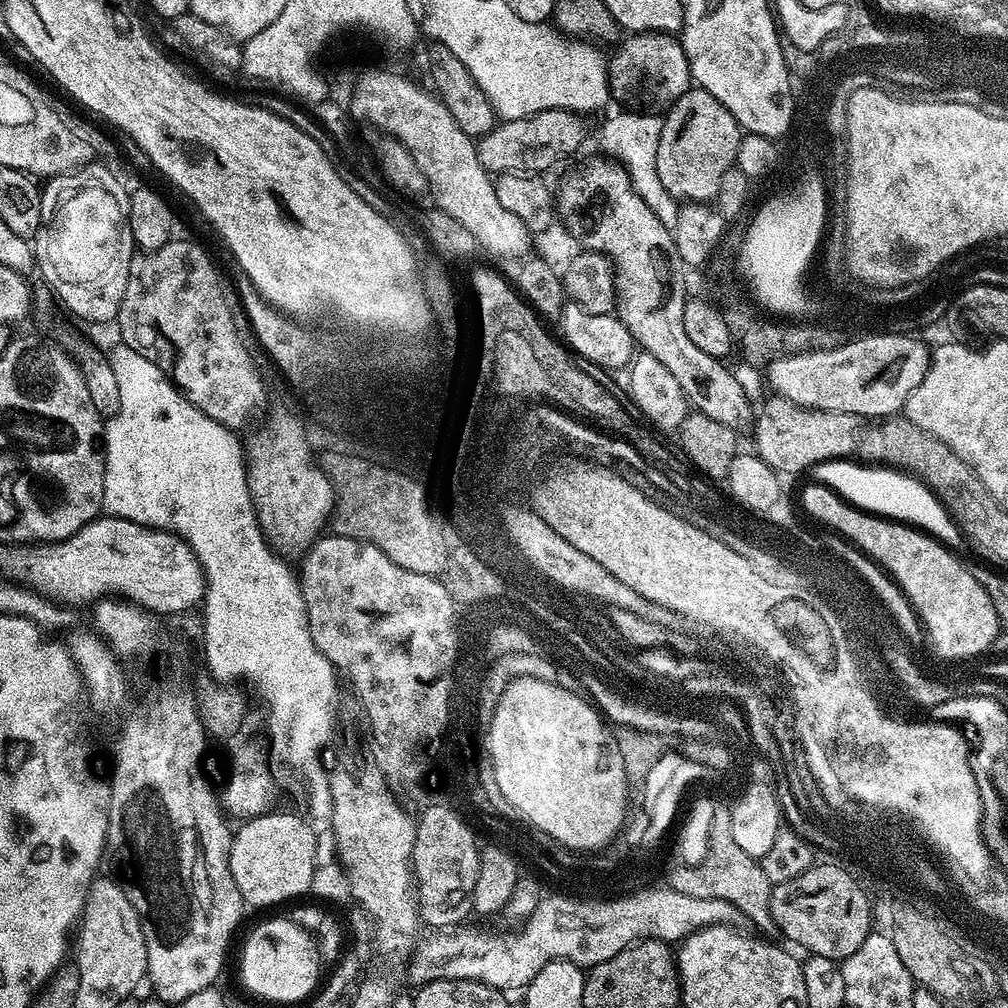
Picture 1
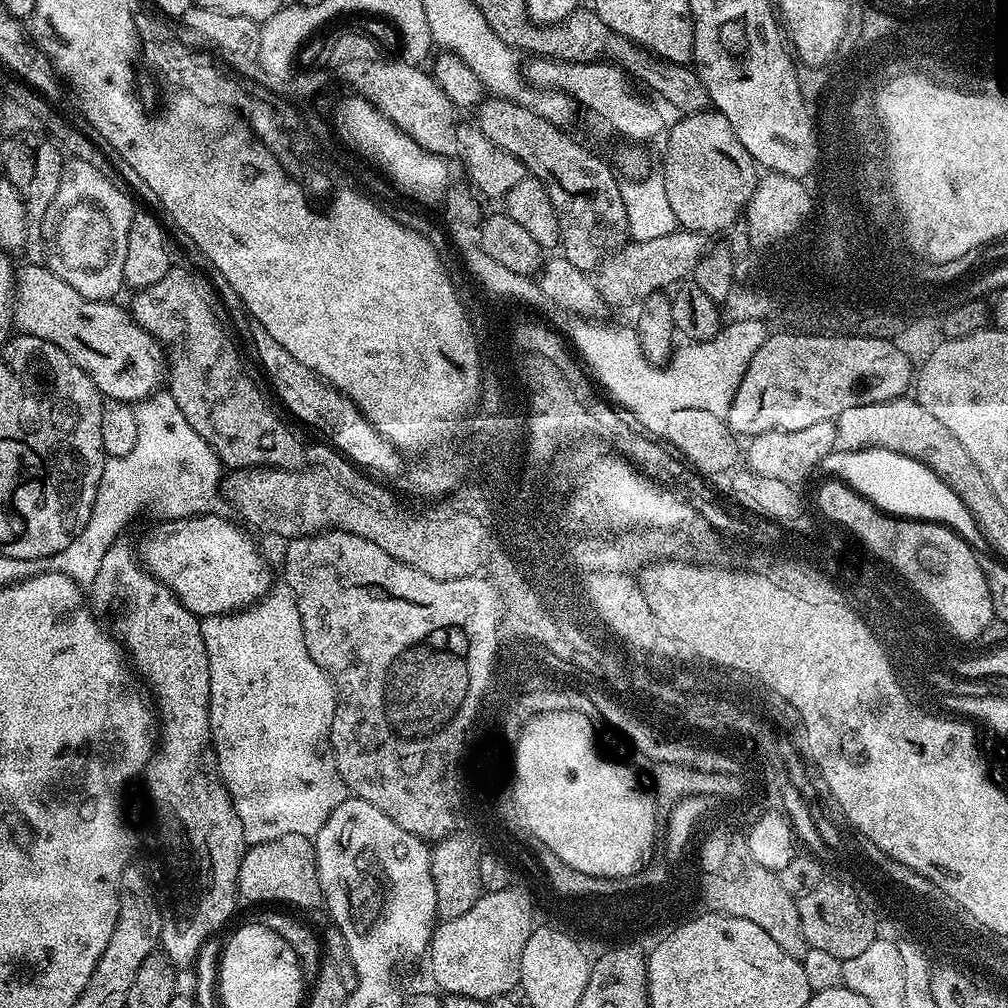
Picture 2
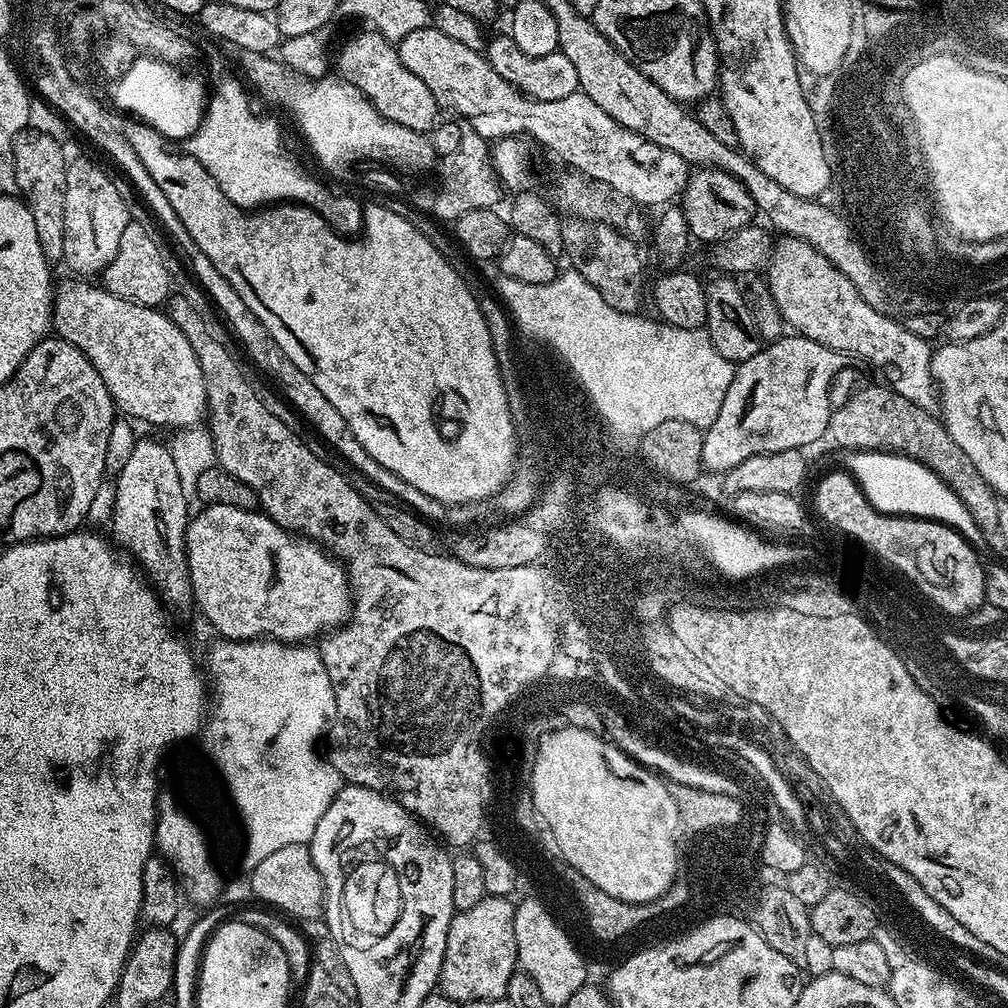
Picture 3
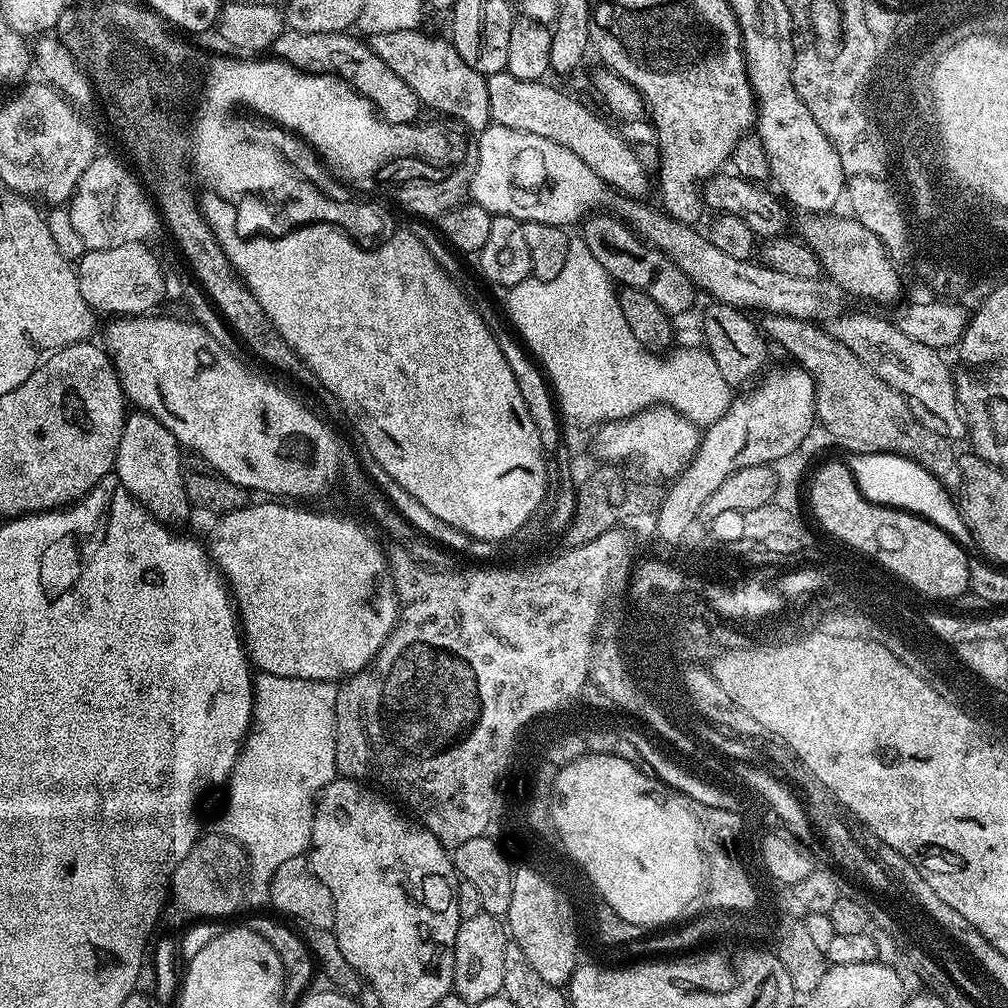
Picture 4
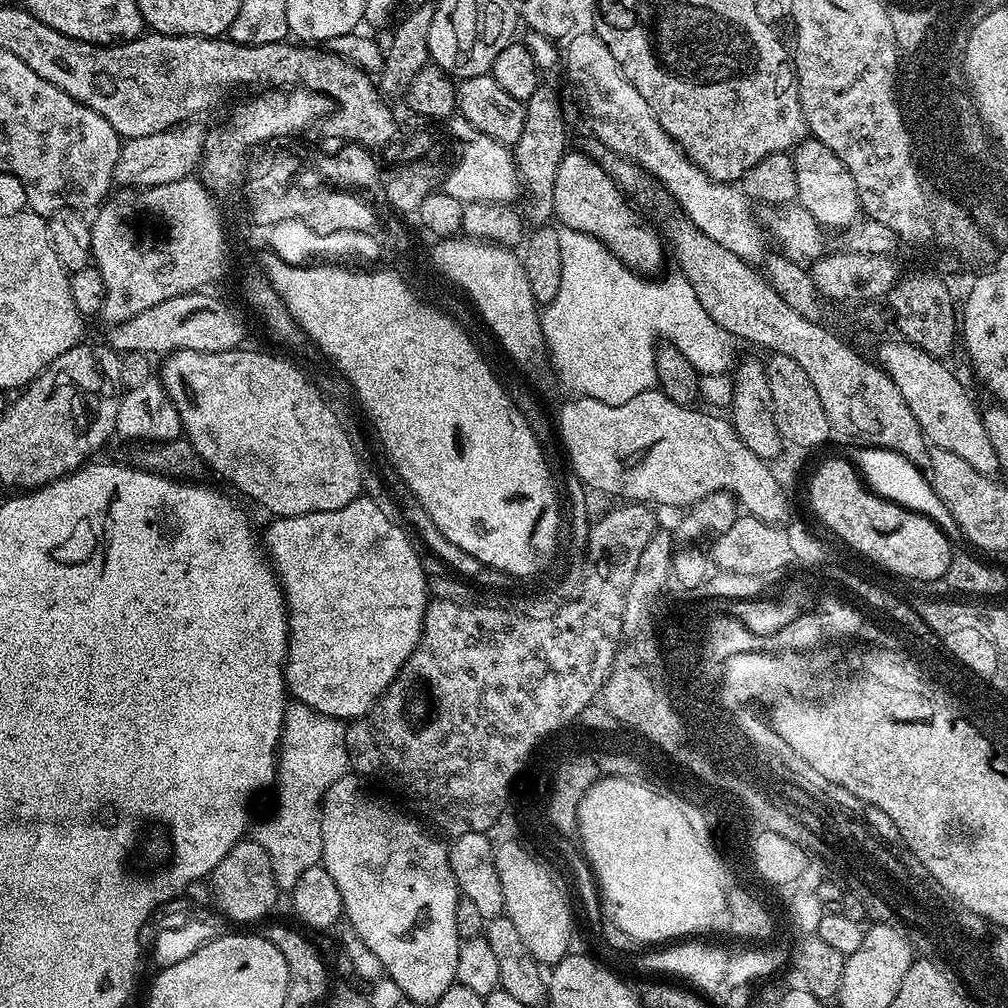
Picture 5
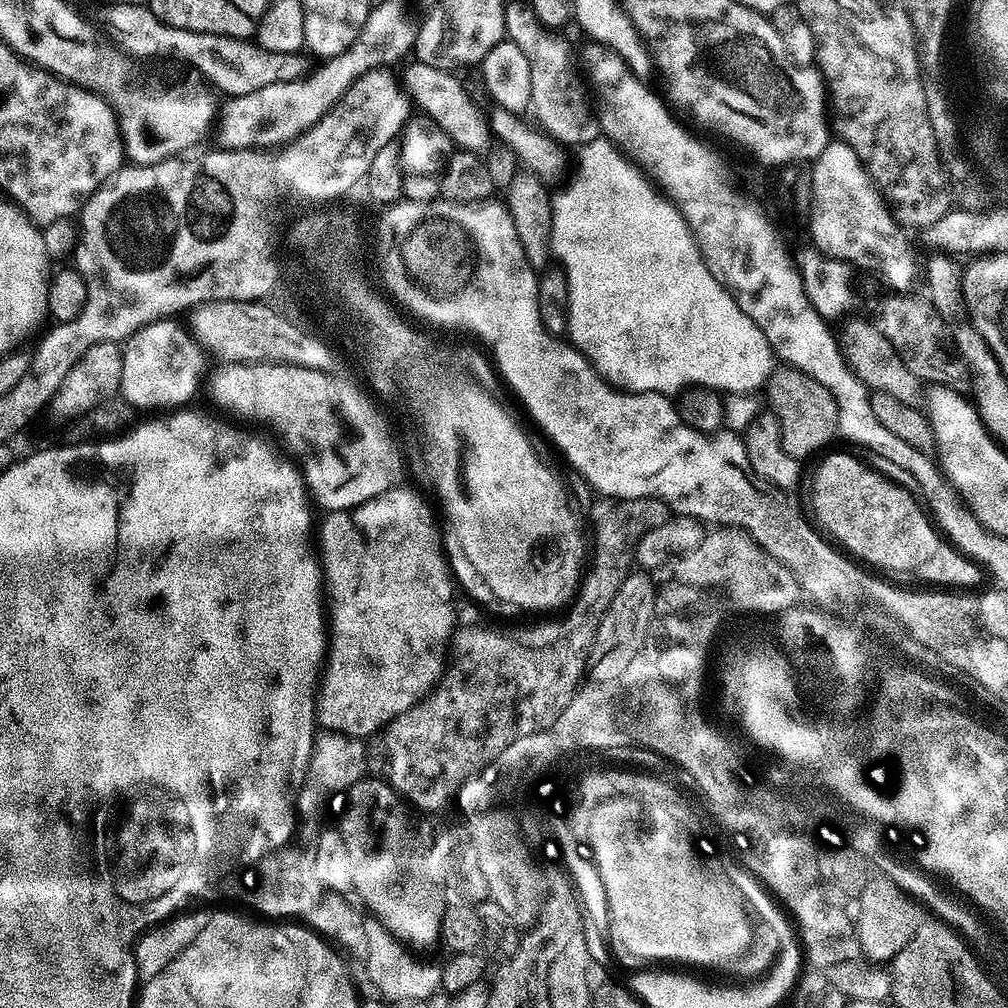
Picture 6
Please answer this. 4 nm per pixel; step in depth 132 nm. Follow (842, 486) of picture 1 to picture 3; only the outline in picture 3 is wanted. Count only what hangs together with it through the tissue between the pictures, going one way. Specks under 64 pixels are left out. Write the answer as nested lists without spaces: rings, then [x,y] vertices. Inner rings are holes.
[[[848,449],[835,453],[837,464],[856,479],[869,502],[888,515],[908,515],[917,519],[936,520],[955,529],[967,540],[982,538],[983,532],[973,516],[963,506],[961,499],[928,467],[907,456],[886,452],[860,452]]]

